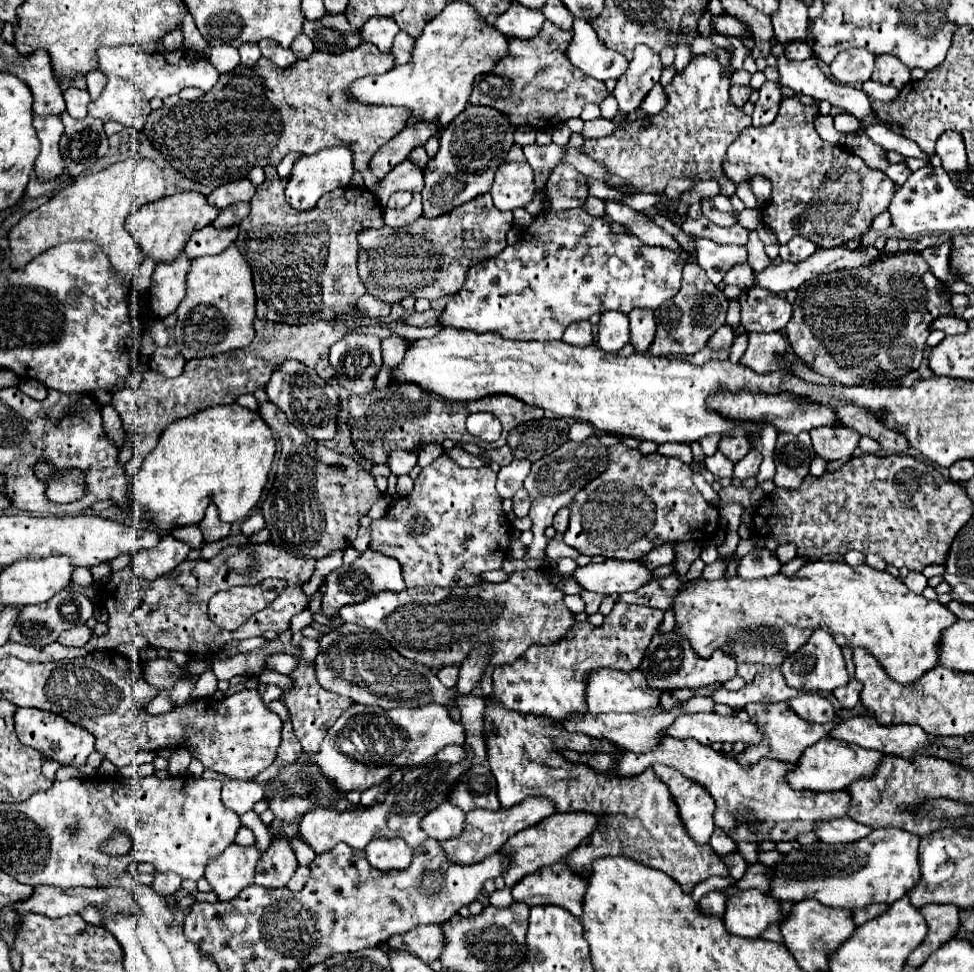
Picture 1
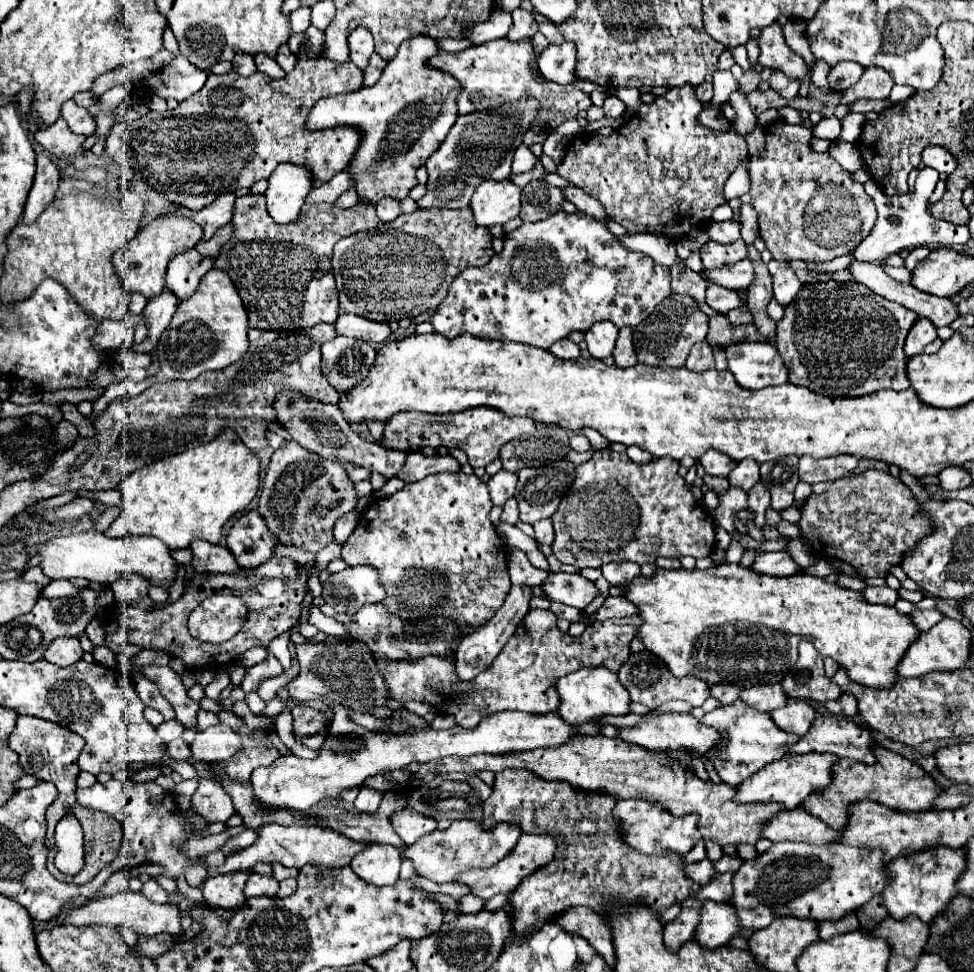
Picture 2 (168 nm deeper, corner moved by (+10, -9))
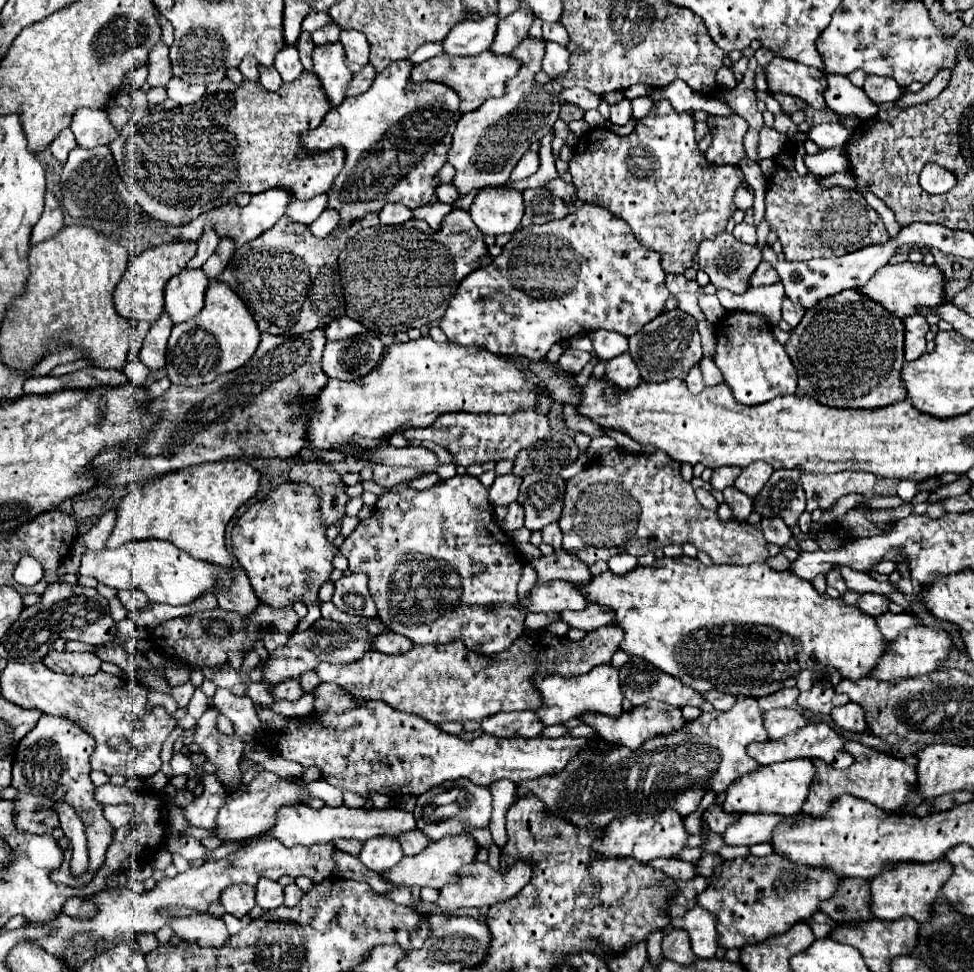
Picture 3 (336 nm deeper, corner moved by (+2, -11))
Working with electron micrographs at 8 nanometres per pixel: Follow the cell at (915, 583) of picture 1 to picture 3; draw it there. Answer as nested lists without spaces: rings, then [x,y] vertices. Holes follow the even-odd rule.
[[[862,594],[856,602],[858,610],[866,612],[868,616],[878,616],[888,610],[888,598],[882,594]]]

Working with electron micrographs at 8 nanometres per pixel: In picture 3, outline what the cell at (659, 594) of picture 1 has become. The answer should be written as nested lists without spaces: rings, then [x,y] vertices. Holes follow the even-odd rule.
[[[588,604],[584,610],[566,610],[560,612],[560,620],[566,622],[570,628],[578,628],[584,632],[590,632],[600,626],[608,626],[614,620],[614,614],[610,608]]]

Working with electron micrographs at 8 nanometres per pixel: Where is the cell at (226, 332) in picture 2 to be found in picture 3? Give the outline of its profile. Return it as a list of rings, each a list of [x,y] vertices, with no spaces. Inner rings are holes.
[[[214,280],[206,290],[204,308],[198,312],[198,316],[172,328],[166,350],[168,378],[172,384],[182,386],[200,386],[212,382],[218,374],[244,366],[256,352],[258,344],[260,330],[244,302],[224,282]]]

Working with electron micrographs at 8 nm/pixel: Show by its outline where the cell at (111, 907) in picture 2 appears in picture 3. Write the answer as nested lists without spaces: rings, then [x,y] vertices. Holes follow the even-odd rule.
[[[180,908],[174,920],[170,920],[170,926],[182,940],[194,942],[198,946],[220,948],[230,940],[230,932],[220,918],[214,918],[210,914],[190,912],[188,908]]]

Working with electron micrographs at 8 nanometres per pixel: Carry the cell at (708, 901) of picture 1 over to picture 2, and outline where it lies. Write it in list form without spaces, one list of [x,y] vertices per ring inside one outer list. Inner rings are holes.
[[[684,908],[672,922],[664,926],[666,946],[672,952],[676,952],[680,944],[692,940],[696,926],[698,926],[698,908]]]

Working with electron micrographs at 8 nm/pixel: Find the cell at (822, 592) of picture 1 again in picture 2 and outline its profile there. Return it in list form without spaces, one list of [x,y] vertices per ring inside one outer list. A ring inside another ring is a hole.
[[[722,564],[722,566],[712,566],[708,570],[662,570],[658,568],[656,574],[648,580],[648,578],[636,578],[632,584],[624,586],[626,588],[626,598],[630,602],[634,602],[638,608],[640,608],[640,616],[644,618],[644,624],[638,628],[638,636],[642,638],[644,646],[656,654],[658,658],[662,658],[666,662],[666,666],[670,668],[672,674],[676,676],[686,676],[686,674],[694,674],[702,680],[706,680],[708,684],[720,684],[720,682],[726,682],[726,684],[734,684],[734,686],[740,686],[740,688],[750,688],[750,686],[760,686],[760,684],[776,684],[784,678],[784,674],[788,672],[786,668],[794,666],[794,656],[792,652],[796,652],[796,646],[802,638],[808,638],[816,650],[822,654],[822,656],[830,656],[834,658],[840,666],[846,668],[848,672],[848,678],[862,684],[862,686],[868,686],[868,688],[876,688],[876,690],[882,690],[882,688],[890,688],[894,686],[894,682],[898,682],[898,672],[896,672],[896,666],[898,662],[902,660],[902,654],[906,654],[906,650],[910,648],[910,644],[918,638],[920,630],[916,626],[912,626],[910,622],[910,616],[908,614],[902,614],[898,612],[894,606],[882,606],[882,604],[868,604],[866,598],[862,598],[862,592],[856,592],[856,590],[846,590],[846,588],[840,588],[838,584],[830,584],[826,582],[824,578],[816,578],[816,576],[802,576],[802,574],[792,574],[788,578],[774,578],[774,576],[758,576],[754,574],[750,568],[742,568],[738,564]]]

